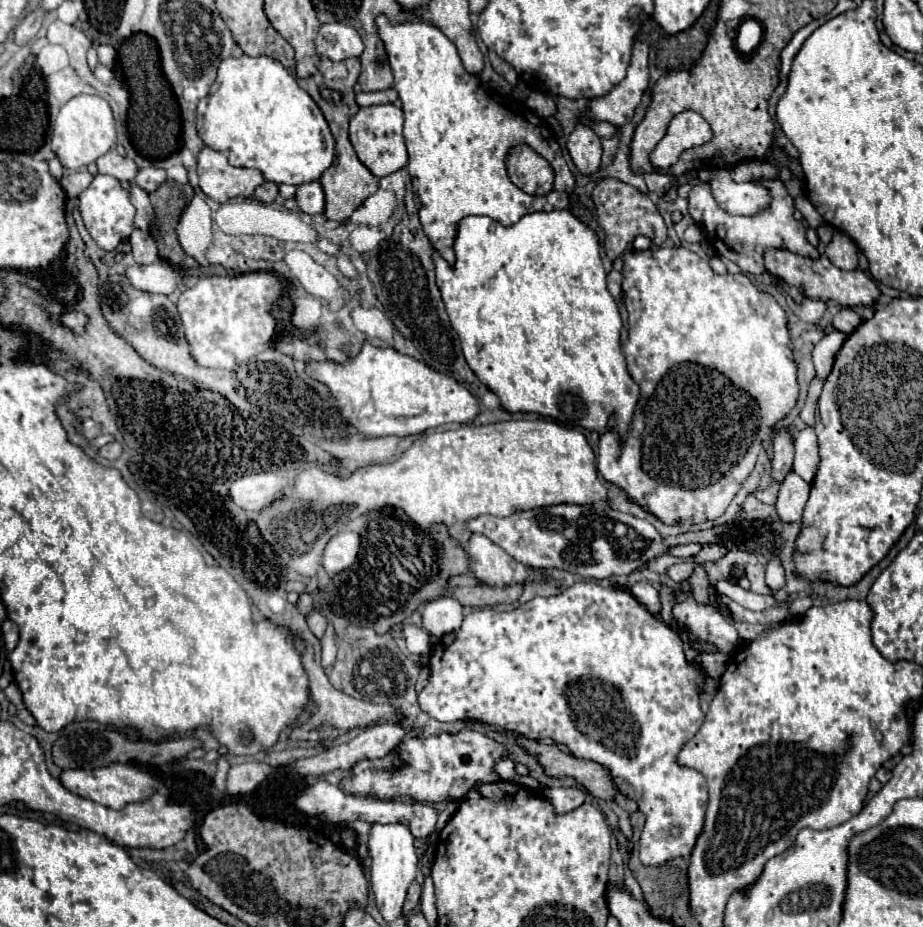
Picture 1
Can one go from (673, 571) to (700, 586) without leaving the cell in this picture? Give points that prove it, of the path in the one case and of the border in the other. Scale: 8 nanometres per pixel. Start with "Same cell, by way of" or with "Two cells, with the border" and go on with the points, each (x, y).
Two cells, with the border (677, 585), (686, 584), (688, 578), (690, 578), (690, 576), (693, 574), (693, 571), (695, 571), (695, 567), (697, 567), (698, 565)

